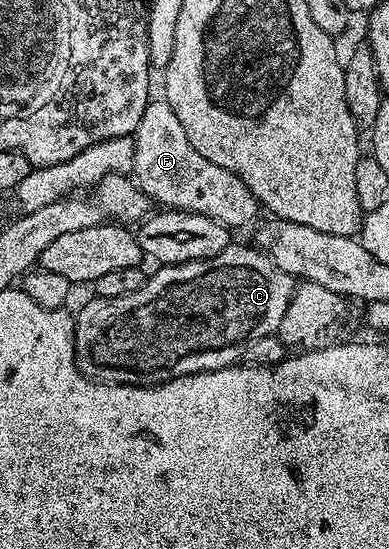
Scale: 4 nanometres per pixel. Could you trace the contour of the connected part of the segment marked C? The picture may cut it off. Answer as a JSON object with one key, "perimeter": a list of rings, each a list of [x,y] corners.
{"perimeter":[[[231,245],[210,259],[161,265],[134,292],[114,299],[91,298],[90,303],[83,304],[81,312],[75,315],[79,365],[91,361],[97,368],[107,367],[109,359],[111,367],[131,369],[131,365],[137,365],[140,371],[169,363],[189,363],[189,369],[198,367],[200,371],[214,371],[223,362],[236,364],[241,359],[241,348],[257,337],[274,334],[280,328],[295,288],[294,276],[279,269],[279,265],[271,262],[268,255],[258,251],[256,246],[248,246]]]}

